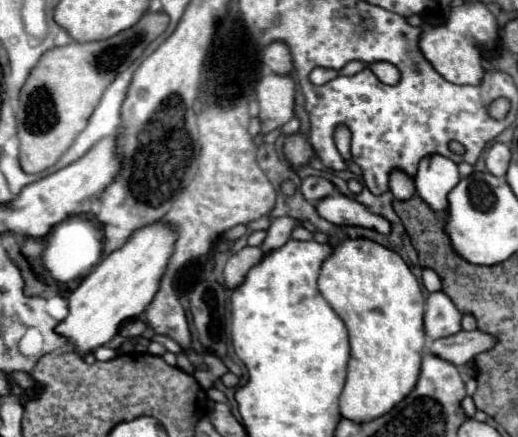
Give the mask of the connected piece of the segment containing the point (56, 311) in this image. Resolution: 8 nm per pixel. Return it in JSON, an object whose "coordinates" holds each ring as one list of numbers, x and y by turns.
{"coordinates":[[57,295,54,298,43,298,45,300,45,310,49,316,61,322,68,315,68,302,65,297]]}

